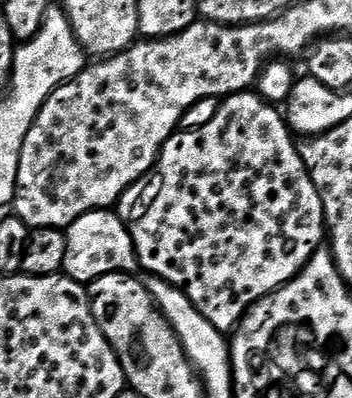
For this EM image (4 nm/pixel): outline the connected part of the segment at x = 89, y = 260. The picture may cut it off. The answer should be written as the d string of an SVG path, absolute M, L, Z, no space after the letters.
M96 210L83 214L66 229L67 249L63 261L63 274L85 285L106 273L135 274L139 270L133 238L125 223L113 210Z

